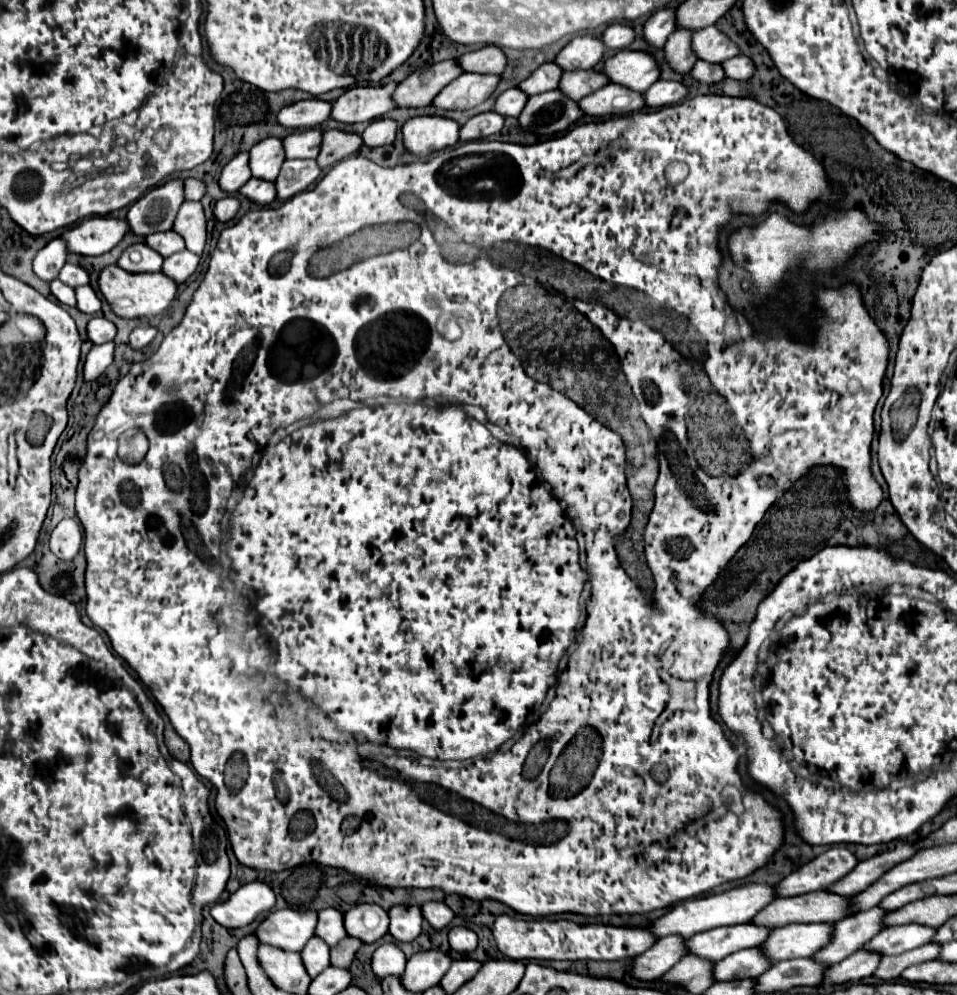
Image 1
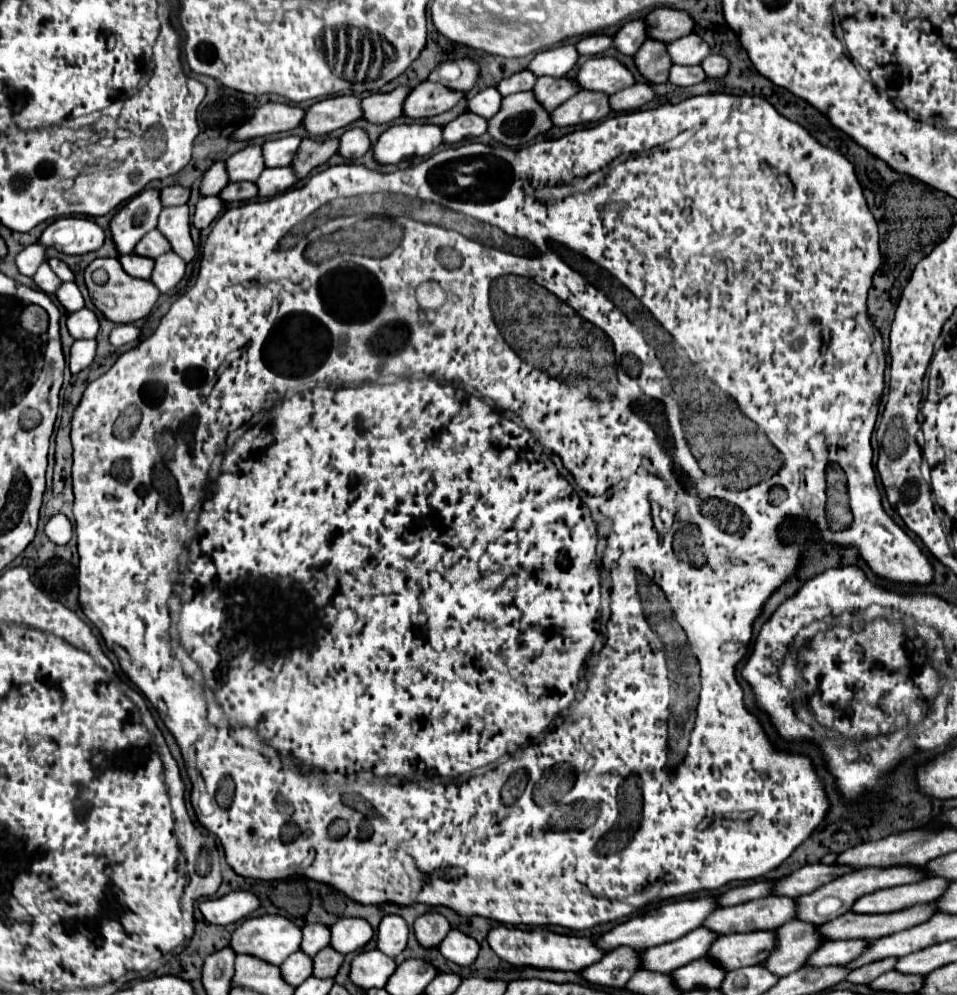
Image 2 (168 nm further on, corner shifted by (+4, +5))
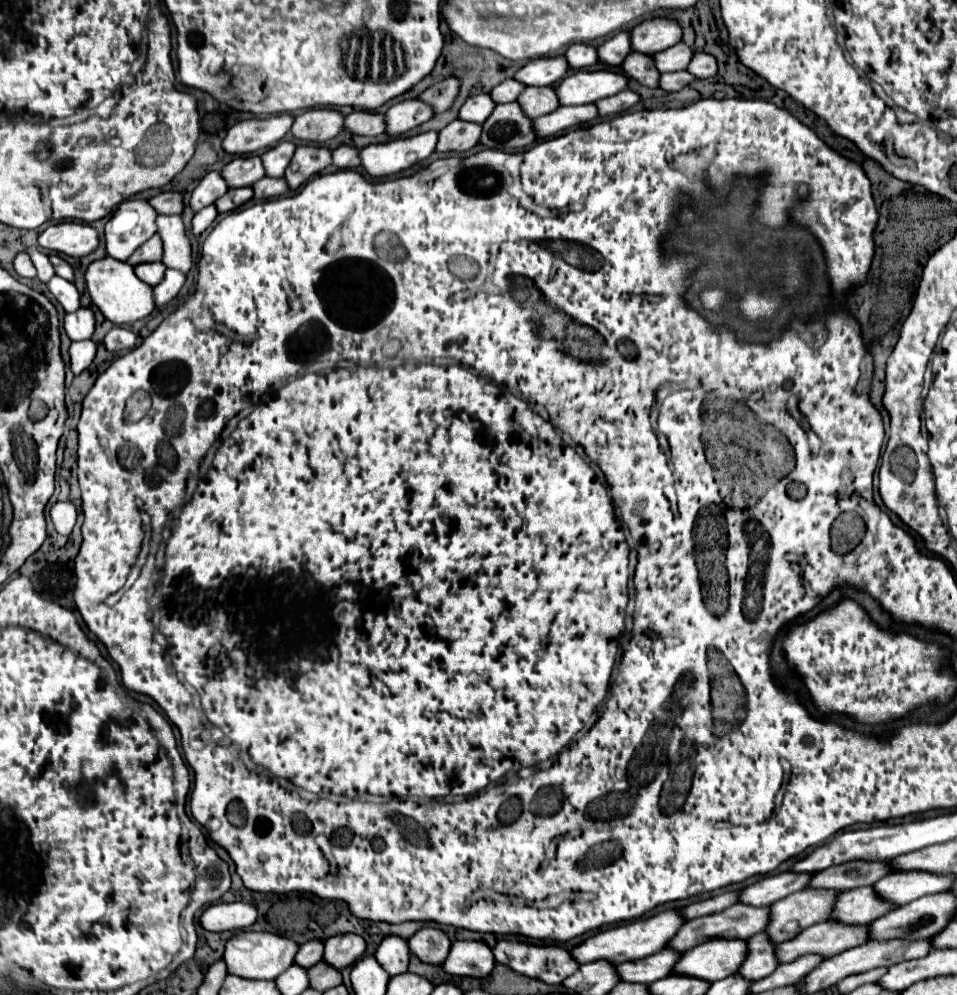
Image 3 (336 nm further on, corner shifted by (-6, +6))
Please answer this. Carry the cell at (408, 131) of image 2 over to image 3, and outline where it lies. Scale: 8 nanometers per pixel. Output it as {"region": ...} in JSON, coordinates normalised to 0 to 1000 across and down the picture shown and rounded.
{"region":[[[442,133],[429,139],[411,139],[402,145],[388,145],[375,153],[379,171],[390,177],[417,175],[448,159],[457,145],[457,133]]]}

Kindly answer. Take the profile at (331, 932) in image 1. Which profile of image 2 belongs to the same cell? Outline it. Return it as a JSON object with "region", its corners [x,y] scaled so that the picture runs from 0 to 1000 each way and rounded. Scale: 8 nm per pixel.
{"region":[[[329,928],[329,930],[319,930],[317,932],[317,948],[315,954],[321,960],[331,960],[338,952],[342,952],[346,946],[346,936],[342,930],[338,928]]]}

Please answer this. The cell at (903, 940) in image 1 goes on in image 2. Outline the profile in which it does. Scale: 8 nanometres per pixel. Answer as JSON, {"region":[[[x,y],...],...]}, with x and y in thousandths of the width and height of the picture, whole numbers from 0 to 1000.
{"region":[[[889,944],[889,946],[866,946],[866,950],[860,950],[856,956],[852,956],[843,970],[885,970],[889,962],[898,962],[902,954],[910,950],[908,944]]]}

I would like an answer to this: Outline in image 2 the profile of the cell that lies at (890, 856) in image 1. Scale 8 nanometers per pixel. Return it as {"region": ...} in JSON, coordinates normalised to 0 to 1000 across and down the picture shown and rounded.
{"region":[[[847,867],[831,877],[814,883],[810,889],[812,899],[822,899],[822,902],[837,902],[839,897],[850,897],[858,889],[864,889],[873,885],[879,879],[889,877],[891,873],[885,873],[885,869],[860,869],[860,867]]]}

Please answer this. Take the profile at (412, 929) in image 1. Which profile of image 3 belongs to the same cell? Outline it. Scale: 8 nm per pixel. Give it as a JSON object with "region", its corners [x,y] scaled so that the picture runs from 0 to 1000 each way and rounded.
{"region":[[[404,941],[392,957],[392,965],[402,973],[402,977],[406,981],[415,981],[415,979],[425,977],[427,961],[429,961],[427,951],[417,941]]]}

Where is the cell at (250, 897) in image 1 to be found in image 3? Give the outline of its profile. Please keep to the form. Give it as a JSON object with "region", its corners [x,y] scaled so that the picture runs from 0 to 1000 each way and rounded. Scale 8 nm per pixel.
{"region":[[[241,907],[241,909],[223,909],[218,911],[208,929],[216,937],[237,937],[237,935],[256,935],[269,925],[269,915],[264,909],[256,907]]]}

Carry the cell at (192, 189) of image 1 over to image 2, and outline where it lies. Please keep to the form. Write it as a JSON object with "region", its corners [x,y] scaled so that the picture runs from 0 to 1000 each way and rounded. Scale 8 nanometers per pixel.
{"region":[[[179,186],[179,188],[168,190],[168,202],[172,208],[191,206],[197,202],[197,196],[200,196],[200,190],[191,188],[191,186]]]}

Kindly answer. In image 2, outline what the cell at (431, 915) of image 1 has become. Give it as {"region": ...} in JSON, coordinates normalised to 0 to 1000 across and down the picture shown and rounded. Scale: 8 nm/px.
{"region":[[[446,916],[432,928],[432,938],[442,952],[457,952],[465,944],[469,934],[471,930],[467,922],[459,916]]]}

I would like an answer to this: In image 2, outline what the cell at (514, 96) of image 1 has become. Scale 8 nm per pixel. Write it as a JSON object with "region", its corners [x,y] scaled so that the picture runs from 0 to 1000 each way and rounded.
{"region":[[[509,87],[507,91],[498,93],[492,102],[490,102],[490,112],[498,114],[507,120],[513,120],[524,106],[524,93],[517,87]]]}

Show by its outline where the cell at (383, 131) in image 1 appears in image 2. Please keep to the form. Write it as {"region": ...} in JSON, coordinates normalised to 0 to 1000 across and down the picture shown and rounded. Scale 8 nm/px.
{"region":[[[365,130],[356,136],[356,146],[354,146],[354,156],[358,156],[361,160],[369,160],[369,158],[377,158],[379,154],[383,154],[388,148],[388,140],[383,136],[383,132],[379,130]]]}

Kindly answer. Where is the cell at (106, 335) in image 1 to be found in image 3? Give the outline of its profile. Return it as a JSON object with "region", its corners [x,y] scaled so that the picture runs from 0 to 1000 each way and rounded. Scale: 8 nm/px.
{"region":[[[83,310],[76,316],[70,316],[66,322],[66,330],[72,342],[93,342],[99,332],[99,320],[93,310]]]}

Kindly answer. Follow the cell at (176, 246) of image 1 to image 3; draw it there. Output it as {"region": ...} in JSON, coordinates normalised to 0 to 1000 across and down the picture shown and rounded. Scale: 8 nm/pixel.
{"region":[[[162,235],[147,249],[143,249],[143,253],[139,253],[139,257],[135,257],[133,265],[143,267],[143,265],[149,265],[149,263],[166,263],[168,257],[170,257],[168,239]]]}

